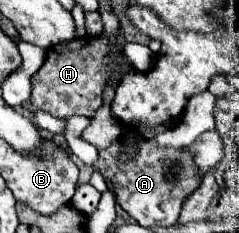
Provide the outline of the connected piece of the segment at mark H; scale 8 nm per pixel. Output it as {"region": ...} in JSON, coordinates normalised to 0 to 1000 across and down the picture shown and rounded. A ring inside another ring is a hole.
{"region":[[[339,159],[339,167],[305,167],[305,176],[280,176],[280,185],[247,185],[230,202],[213,202],[197,219],[197,262],[180,270],[180,288],[138,322],[138,408],[130,408],[130,433],[105,451],[121,476],[138,468],[172,468],[172,476],[197,476],[213,485],[222,502],[247,502],[247,511],[280,511],[297,494],[389,494],[414,451],[423,451],[423,399],[431,399],[431,373],[448,365],[448,348],[464,339],[456,322],[456,296],[448,296],[448,270],[456,270],[456,185],[431,167],[431,159]]]}

